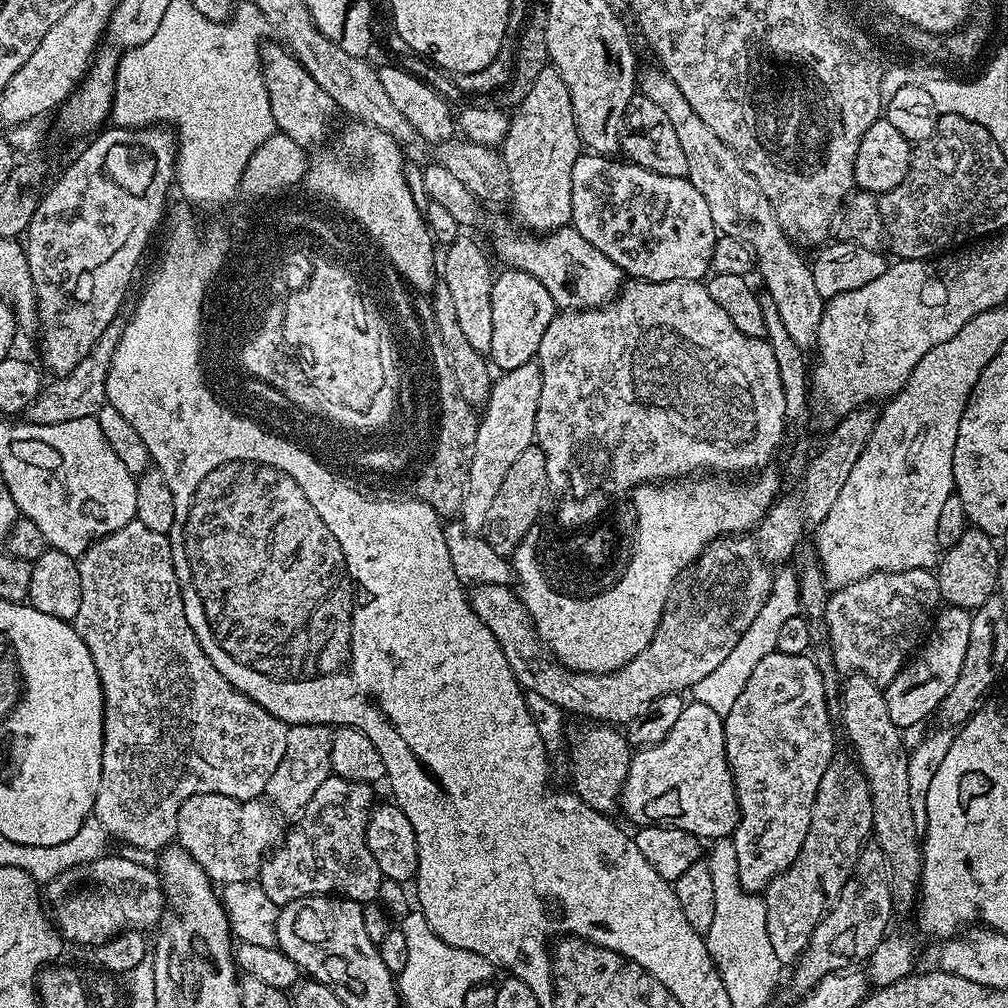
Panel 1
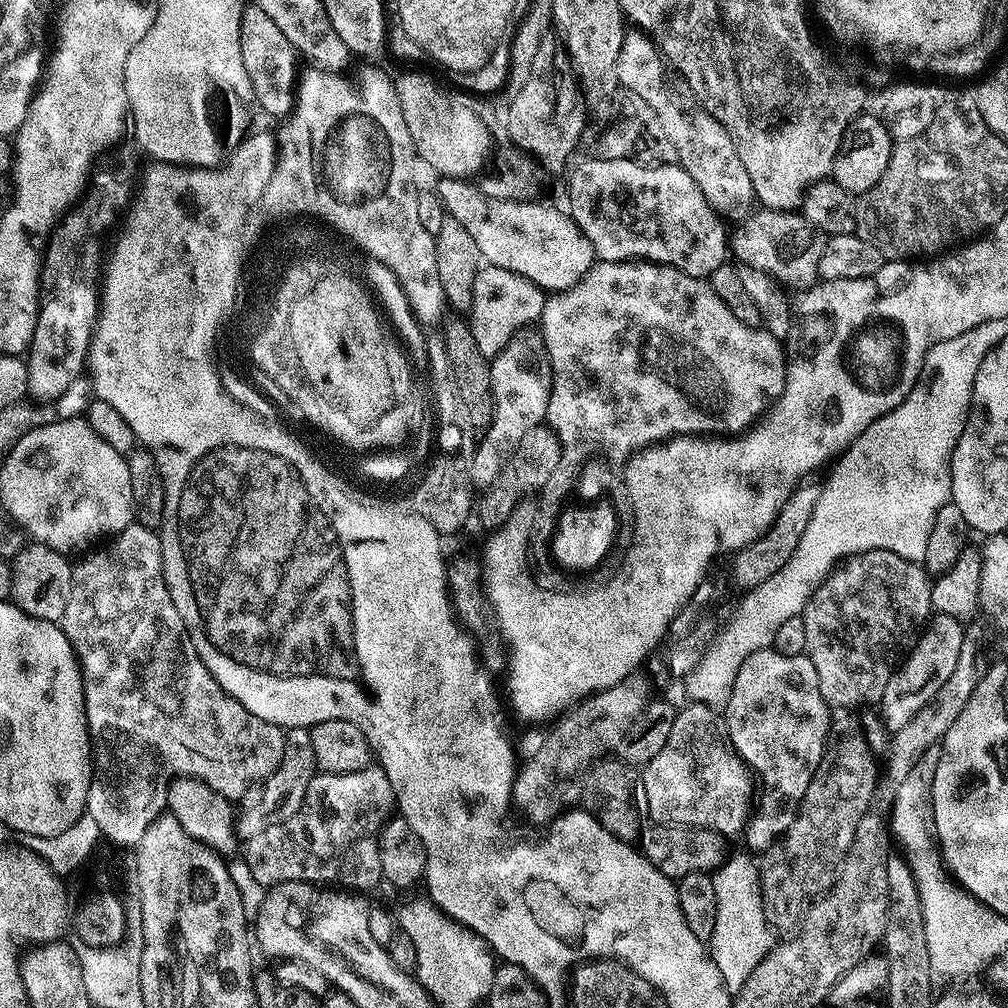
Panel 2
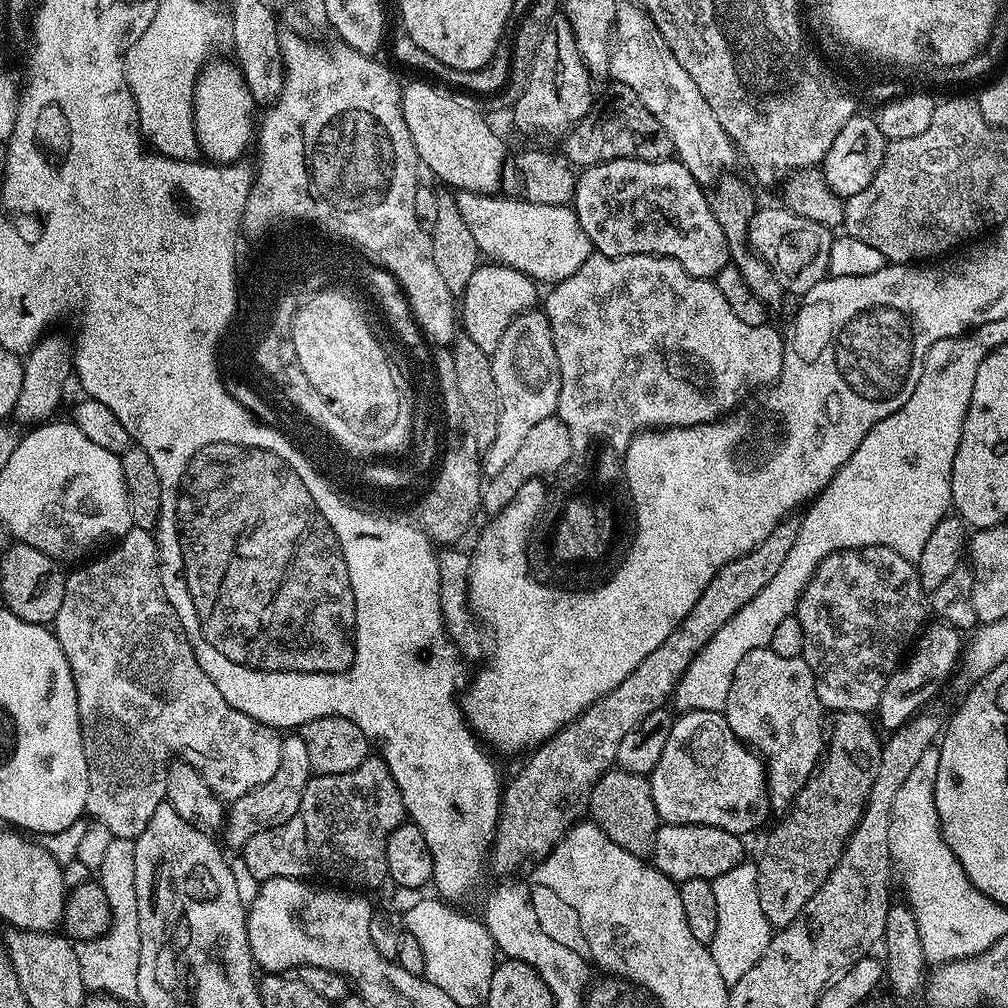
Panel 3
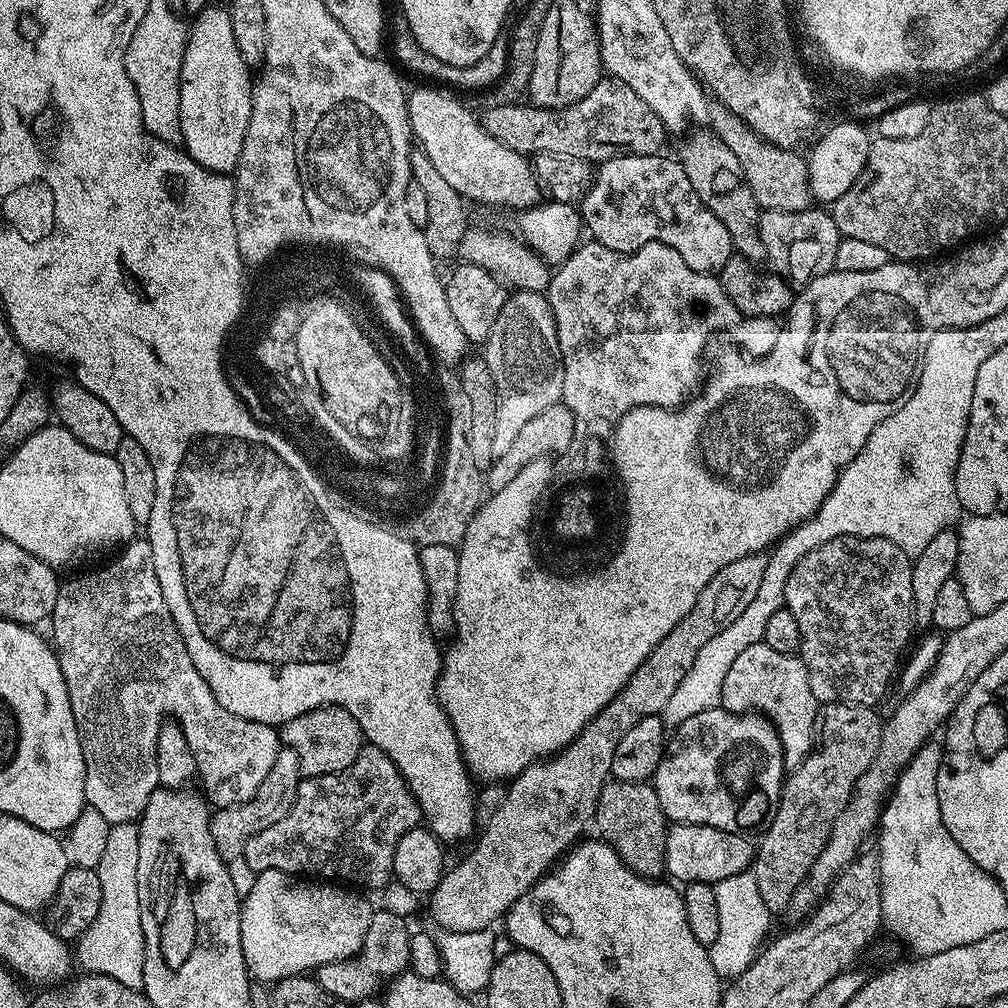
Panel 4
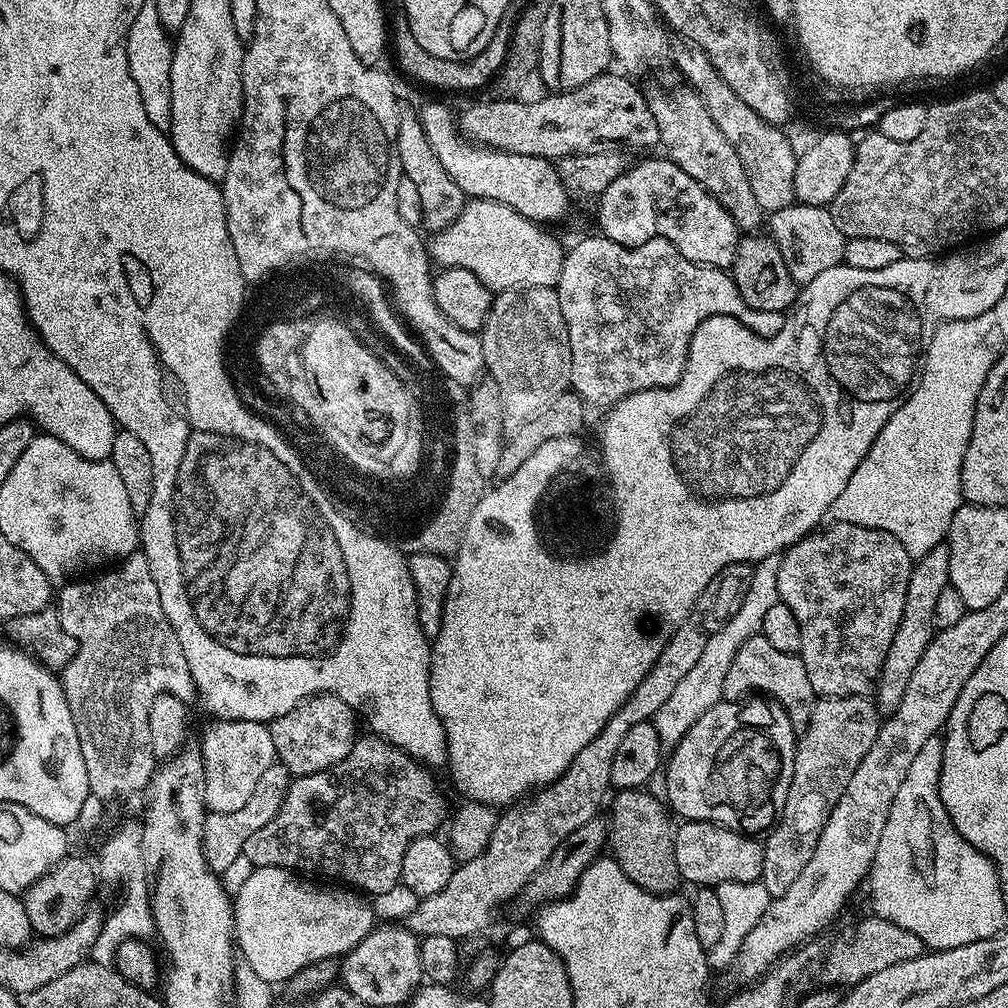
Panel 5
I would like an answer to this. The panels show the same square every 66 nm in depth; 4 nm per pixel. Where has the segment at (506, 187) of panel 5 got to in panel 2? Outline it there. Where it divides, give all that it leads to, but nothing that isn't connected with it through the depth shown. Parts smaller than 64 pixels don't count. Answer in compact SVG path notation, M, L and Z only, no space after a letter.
M404 72L395 77L394 83L402 106L402 118L406 118L406 130L410 130L417 157L423 163L425 160L436 174L462 178L468 171L482 165L484 159L485 162L489 159L493 151L492 136L480 121L479 114L463 100L463 95L439 92L435 82L420 72Z

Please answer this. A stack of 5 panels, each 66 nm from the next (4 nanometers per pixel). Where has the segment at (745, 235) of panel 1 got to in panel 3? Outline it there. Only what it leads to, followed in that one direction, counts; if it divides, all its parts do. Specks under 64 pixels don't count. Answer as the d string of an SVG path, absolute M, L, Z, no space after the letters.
M621 3L616 9L616 27L612 42L612 57L608 63L608 76L616 79L622 87L629 88L636 95L633 97L638 103L646 110L650 110L650 114L654 114L658 122L662 122L662 130L670 134L675 159L684 164L686 170L690 170L690 174L699 184L709 186L708 184L714 183L727 168L734 167L736 160L738 164L738 149L726 134L726 130L722 130L722 122L714 118L714 110L710 110L706 98L702 98L702 90L698 90L698 86L694 86L694 82L690 79L690 74L686 74L686 70L678 66L678 58L674 58L674 54L666 46L662 34L656 29L648 13L635 3L632 4Z

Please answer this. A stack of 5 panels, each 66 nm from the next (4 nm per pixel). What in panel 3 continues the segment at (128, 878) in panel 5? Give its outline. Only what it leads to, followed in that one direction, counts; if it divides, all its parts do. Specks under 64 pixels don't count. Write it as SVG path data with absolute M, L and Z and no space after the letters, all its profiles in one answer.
M113 837L105 851L102 864L97 868L98 882L106 894L111 908L112 922L99 938L75 941L75 953L81 967L84 986L92 992L110 995L126 1004L137 1001L138 954L141 939L138 937L137 890L134 886L135 841L131 838Z

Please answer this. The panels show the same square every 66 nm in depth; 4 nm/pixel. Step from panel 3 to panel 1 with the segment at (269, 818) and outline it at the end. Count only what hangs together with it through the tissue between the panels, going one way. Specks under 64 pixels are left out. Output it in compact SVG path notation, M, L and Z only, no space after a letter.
M294 724L289 727L286 734L286 754L282 754L282 762L278 762L278 770L274 770L274 774L270 774L270 782L266 789L266 796L270 801L271 807L281 817L299 817L305 806L310 802L310 798L314 798L314 790L318 790L318 786L322 786L322 782L326 782L326 778L333 775L332 767L330 766L332 734L333 729L322 724Z

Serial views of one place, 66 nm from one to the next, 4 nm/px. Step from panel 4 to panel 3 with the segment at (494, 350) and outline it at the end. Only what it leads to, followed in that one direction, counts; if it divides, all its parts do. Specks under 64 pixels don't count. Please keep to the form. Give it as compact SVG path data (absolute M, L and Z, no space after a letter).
M533 310L515 316L502 334L502 342L491 352L494 386L498 386L498 426L489 448L483 451L482 472L485 477L497 476L518 454L526 434L553 415L560 393L560 375L558 374L558 356L554 354L554 340L547 316L543 311Z

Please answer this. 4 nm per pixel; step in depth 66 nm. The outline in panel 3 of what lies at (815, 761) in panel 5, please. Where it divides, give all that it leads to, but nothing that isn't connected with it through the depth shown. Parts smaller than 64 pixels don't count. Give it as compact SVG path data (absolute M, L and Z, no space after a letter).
M841 712L835 717L836 721L830 724L832 737L826 740L826 747L822 759L812 777L802 786L802 790L792 801L784 820L768 836L764 844L764 853L760 860L755 861L758 870L758 902L762 902L762 914L772 923L773 929L779 930L788 927L794 918L814 898L814 894L826 882L826 878L834 870L844 855L844 843L852 836L860 816L864 812L864 805L868 802L870 786L876 777L876 765L880 763L882 742L876 738L877 729L863 712Z

